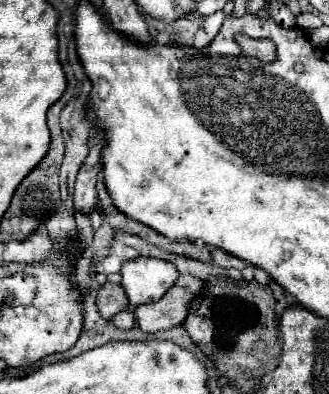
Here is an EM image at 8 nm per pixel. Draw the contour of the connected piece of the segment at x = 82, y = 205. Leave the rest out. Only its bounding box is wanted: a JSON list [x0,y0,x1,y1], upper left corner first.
[73,138,103,216]

